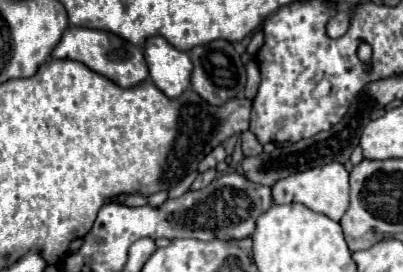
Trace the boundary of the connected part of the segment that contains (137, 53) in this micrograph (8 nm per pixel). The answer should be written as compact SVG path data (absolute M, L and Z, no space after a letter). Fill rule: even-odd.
M70 25L60 43L54 47L52 51L54 59L72 59L72 61L80 61L86 67L90 67L92 71L112 79L116 85L120 87L132 87L144 79L148 79L148 67L142 55L142 49L132 45L130 41L108 33L108 31L98 31L98 29L88 29L88 27L76 27Z

